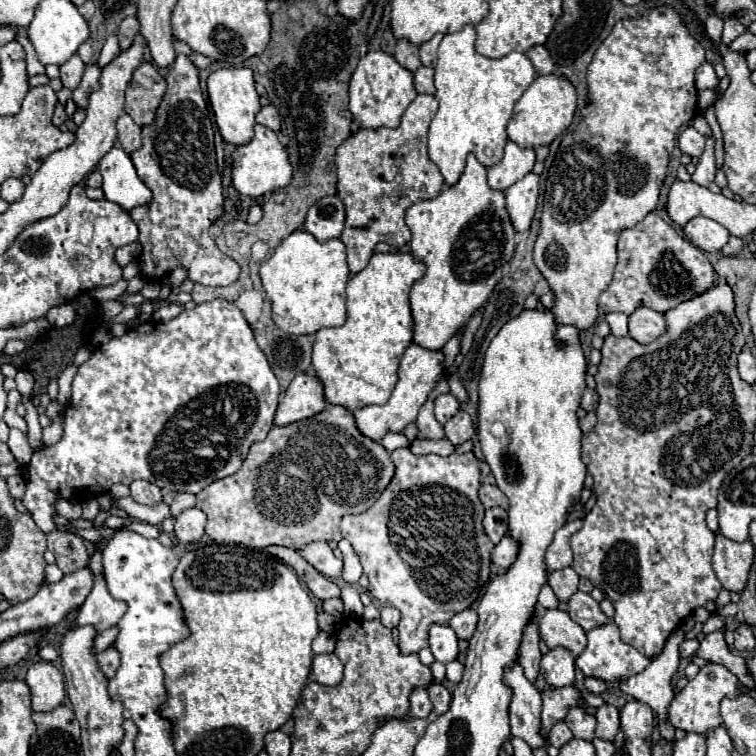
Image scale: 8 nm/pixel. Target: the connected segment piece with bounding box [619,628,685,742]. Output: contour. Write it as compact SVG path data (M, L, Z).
M677 628L677 630L669 636L669 640L667 640L663 652L661 652L659 656L655 656L655 658L651 660L651 664L649 664L643 672L639 672L639 674L635 674L635 676L629 676L629 678L625 678L625 680L619 682L621 692L625 692L625 694L629 694L629 696L633 696L633 698L637 698L637 700L649 704L649 706L657 712L657 716L659 716L659 732L661 732L661 738L667 740L667 742L675 742L675 728L669 726L669 724L665 724L665 722L667 722L667 706L669 706L669 702L671 702L673 696L675 696L675 688L671 686L671 678L675 676L677 666L679 666L679 658L681 658L681 656L679 656L679 644L681 644L683 640L685 640L685 634L683 634L683 630Z

